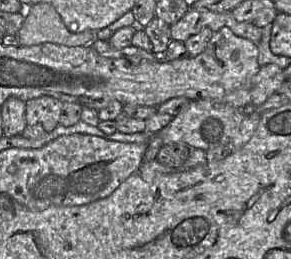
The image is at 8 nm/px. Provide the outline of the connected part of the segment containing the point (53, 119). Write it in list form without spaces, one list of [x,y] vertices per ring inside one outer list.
[[[44,95],[25,102],[27,125],[41,124],[48,133],[59,124],[62,109],[62,102],[60,100]]]

